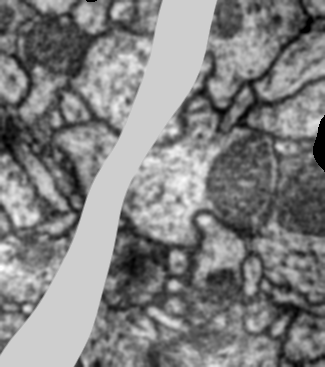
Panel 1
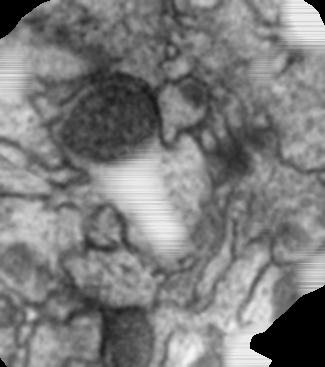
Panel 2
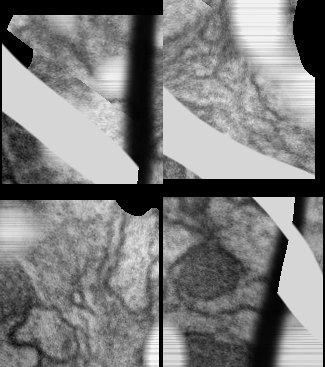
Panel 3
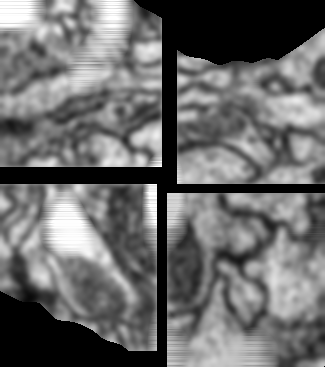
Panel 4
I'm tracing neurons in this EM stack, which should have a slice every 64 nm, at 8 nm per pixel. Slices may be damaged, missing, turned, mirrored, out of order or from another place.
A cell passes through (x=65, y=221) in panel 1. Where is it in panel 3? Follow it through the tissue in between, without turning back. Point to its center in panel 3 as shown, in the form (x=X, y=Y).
(x=204, y=65)

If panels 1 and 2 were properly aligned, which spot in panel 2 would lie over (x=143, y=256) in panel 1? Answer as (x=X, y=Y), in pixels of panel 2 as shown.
(x=224, y=156)

